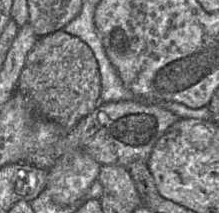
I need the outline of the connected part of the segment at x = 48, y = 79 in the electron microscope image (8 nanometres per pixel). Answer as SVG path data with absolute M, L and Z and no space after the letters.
M63 29L39 37L28 53L17 90L34 103L38 115L65 127L74 125L99 105L101 77L91 48Z

